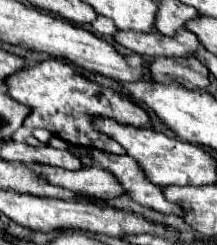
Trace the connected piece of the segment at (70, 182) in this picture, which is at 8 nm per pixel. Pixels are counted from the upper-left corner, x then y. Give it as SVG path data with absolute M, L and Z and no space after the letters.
M34 164L32 170L36 170L40 176L44 176L54 186L62 186L62 188L76 190L76 192L86 192L98 200L110 200L110 198L118 198L126 194L124 188L120 188L120 182L110 172L104 172L104 168L84 166L82 170L70 172L62 168Z

